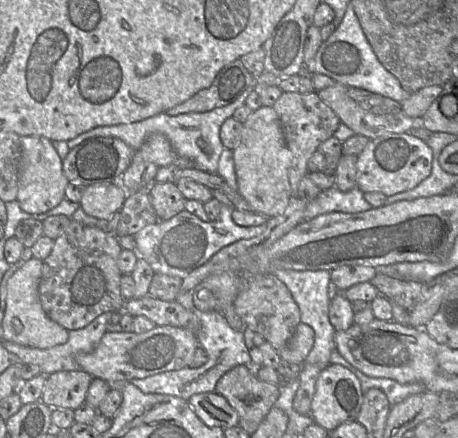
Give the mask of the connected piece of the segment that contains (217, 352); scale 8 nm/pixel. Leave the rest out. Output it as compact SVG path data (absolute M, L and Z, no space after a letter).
M194 308L193 312L201 322L201 327L196 334L199 346L207 352L207 362L198 368L189 366L179 370L166 371L144 379L129 380L143 393L165 394L180 397L185 400L198 393L214 392L217 381L230 369L245 365L252 368L249 349L246 346L243 332L234 330L226 319L218 312L202 312Z

